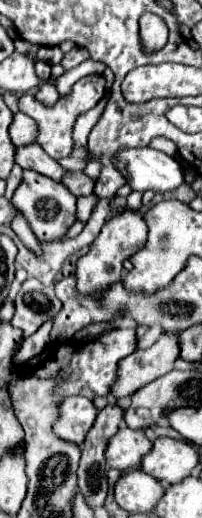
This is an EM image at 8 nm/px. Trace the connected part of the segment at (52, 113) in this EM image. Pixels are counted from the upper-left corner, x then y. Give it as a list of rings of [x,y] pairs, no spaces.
[[[94,74],[94,76],[84,76],[82,80],[78,80],[72,86],[72,92],[68,96],[60,96],[54,106],[46,106],[46,104],[38,102],[32,94],[24,94],[20,98],[18,106],[20,106],[20,112],[24,112],[26,116],[30,116],[30,118],[36,120],[38,130],[40,130],[38,132],[38,144],[44,148],[44,152],[48,156],[52,156],[54,160],[60,160],[60,158],[68,156],[72,152],[72,148],[74,148],[74,142],[72,142],[70,134],[72,134],[72,126],[74,126],[76,118],[82,112],[94,108],[102,96],[104,96],[104,76]]]

